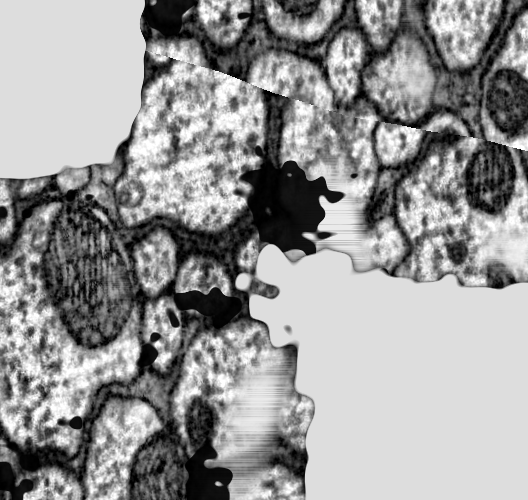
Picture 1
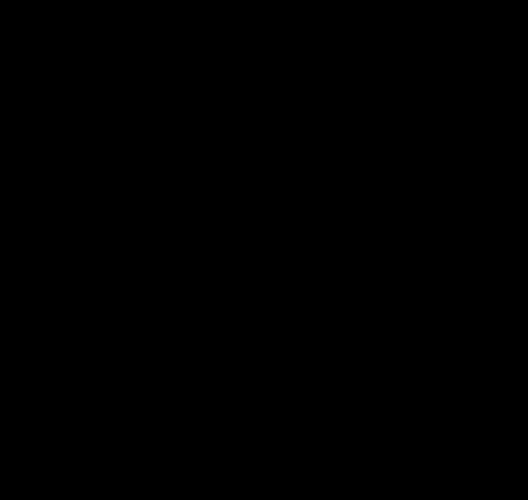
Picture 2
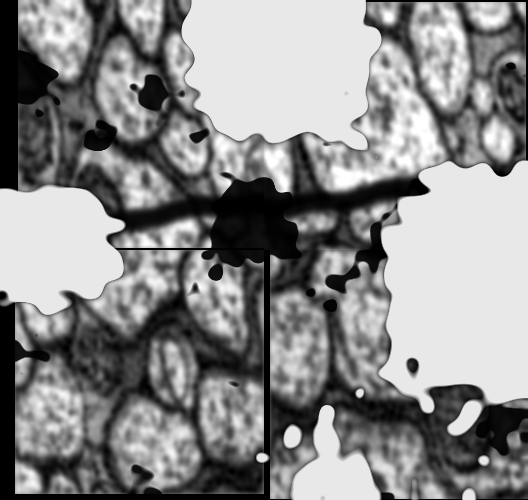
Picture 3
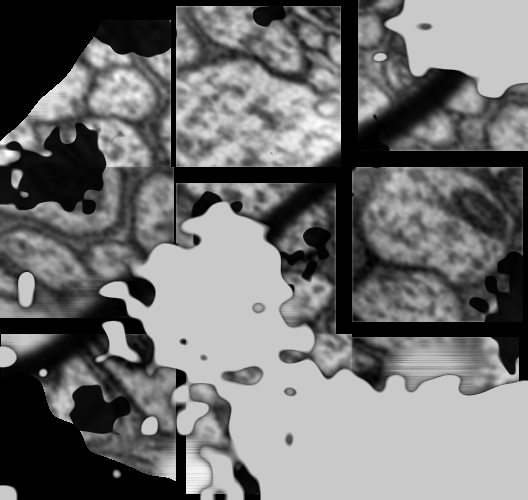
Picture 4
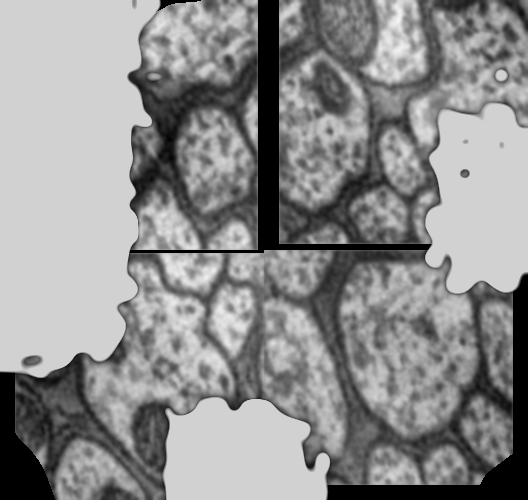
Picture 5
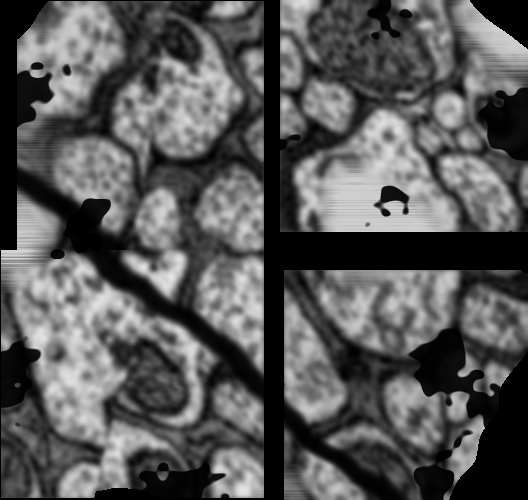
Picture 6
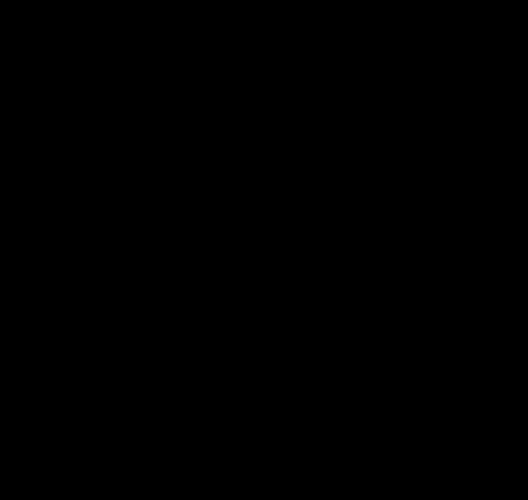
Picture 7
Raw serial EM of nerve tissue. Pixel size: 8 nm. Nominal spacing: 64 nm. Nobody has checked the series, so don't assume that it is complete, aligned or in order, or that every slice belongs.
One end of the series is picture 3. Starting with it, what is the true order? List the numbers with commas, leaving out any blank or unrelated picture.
3, 5, 1, 4, 6

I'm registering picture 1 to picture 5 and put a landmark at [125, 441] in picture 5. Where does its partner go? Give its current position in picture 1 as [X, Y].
[520, 177]

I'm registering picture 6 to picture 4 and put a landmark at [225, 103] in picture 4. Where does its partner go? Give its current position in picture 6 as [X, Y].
[424, 282]

